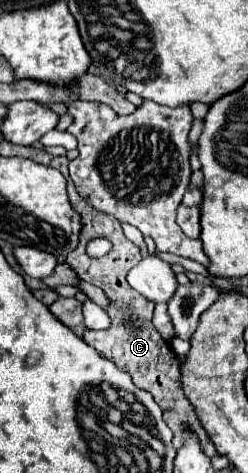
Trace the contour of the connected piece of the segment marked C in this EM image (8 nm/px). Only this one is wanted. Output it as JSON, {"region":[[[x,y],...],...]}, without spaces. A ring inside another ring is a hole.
{"region":[[[68,181],[66,185],[68,189],[68,197],[70,197],[70,203],[72,207],[80,213],[80,219],[82,219],[82,231],[80,231],[80,243],[78,247],[66,257],[68,265],[78,273],[78,277],[82,281],[88,281],[96,287],[100,287],[106,297],[112,301],[112,305],[108,307],[110,311],[110,317],[112,319],[112,331],[86,331],[84,333],[84,341],[88,345],[92,345],[102,357],[110,359],[118,369],[126,371],[132,375],[132,381],[136,383],[136,387],[140,389],[146,389],[148,393],[152,393],[154,401],[160,405],[162,413],[164,413],[164,421],[166,425],[172,429],[174,433],[174,439],[172,439],[172,445],[174,447],[180,447],[182,443],[182,433],[180,433],[180,427],[184,423],[188,423],[194,433],[198,435],[202,447],[204,447],[204,453],[214,457],[216,455],[216,447],[214,443],[210,441],[206,429],[202,427],[200,419],[196,417],[196,411],[192,407],[192,403],[188,401],[188,397],[184,395],[184,389],[180,385],[180,369],[178,369],[178,359],[174,355],[174,351],[170,349],[170,345],[160,337],[160,333],[154,329],[152,325],[152,311],[154,311],[154,305],[144,299],[138,291],[132,291],[132,287],[128,285],[126,281],[126,275],[128,271],[142,261],[142,253],[140,253],[140,247],[134,245],[132,241],[126,239],[126,235],[122,233],[121,223],[114,217],[114,215],[108,215],[108,213],[100,213],[96,211],[92,205],[88,205],[80,195],[76,195],[74,187],[72,187],[72,181]],[[92,237],[110,237],[114,249],[100,257],[100,259],[92,259],[86,255],[84,247],[86,243],[92,239]]]}

